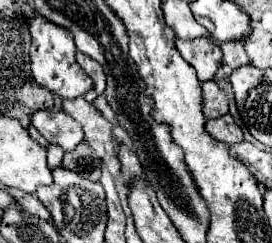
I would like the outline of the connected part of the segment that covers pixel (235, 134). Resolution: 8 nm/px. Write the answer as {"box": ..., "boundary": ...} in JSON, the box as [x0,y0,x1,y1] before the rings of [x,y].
{"box":[205,114,243,144],"boundary":[[[225,114],[225,116],[217,118],[217,120],[207,120],[205,128],[207,128],[207,132],[209,132],[215,140],[225,142],[225,144],[235,144],[235,142],[241,142],[241,140],[243,140],[243,132],[241,132],[241,128],[233,122],[231,114]]]}

